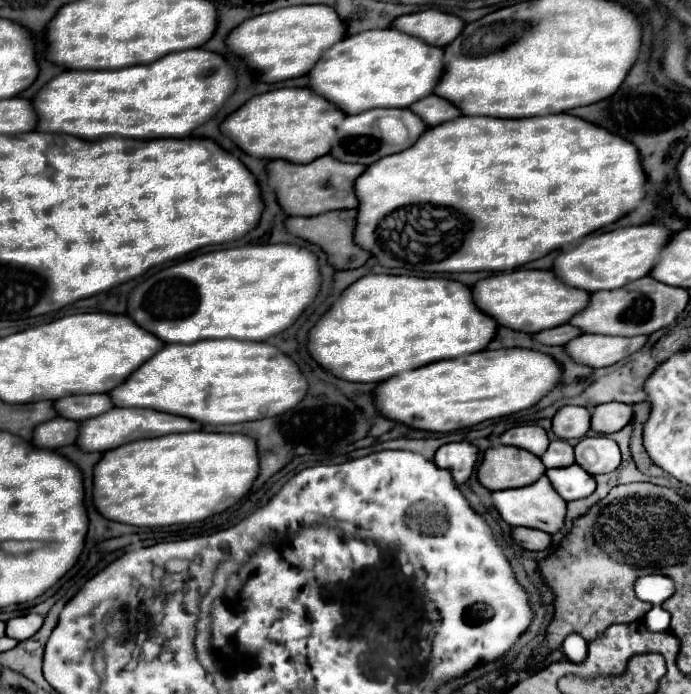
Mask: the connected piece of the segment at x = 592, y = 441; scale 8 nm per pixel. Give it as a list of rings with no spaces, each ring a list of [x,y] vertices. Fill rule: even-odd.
[[[598,436],[598,438],[582,438],[578,444],[576,444],[576,464],[580,464],[588,474],[596,476],[596,474],[608,474],[608,472],[614,472],[622,462],[622,454],[620,454],[620,448],[614,440],[606,438],[606,436]],[[586,448],[594,448],[596,454],[598,454],[598,462],[596,464],[588,464],[584,458],[582,458],[582,452]]]

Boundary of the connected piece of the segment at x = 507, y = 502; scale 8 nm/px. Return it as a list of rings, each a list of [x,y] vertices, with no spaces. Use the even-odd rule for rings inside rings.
[[[542,476],[538,482],[524,486],[524,488],[512,488],[512,490],[498,490],[492,492],[492,506],[498,510],[504,522],[510,526],[526,526],[536,528],[544,532],[556,532],[566,516],[566,502],[554,492],[554,488],[548,484],[548,478]]]

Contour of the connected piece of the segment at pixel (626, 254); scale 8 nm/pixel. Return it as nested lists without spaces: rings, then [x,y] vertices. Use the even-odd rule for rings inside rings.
[[[662,224],[628,226],[628,228],[616,228],[612,232],[602,232],[602,234],[594,232],[586,236],[578,246],[560,252],[560,256],[554,260],[552,270],[560,276],[564,284],[584,288],[588,292],[622,288],[650,274],[660,252],[670,242],[672,234],[674,232]]]

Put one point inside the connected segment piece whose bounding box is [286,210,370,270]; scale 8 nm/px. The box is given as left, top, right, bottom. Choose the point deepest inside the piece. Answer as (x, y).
(334, 231)

